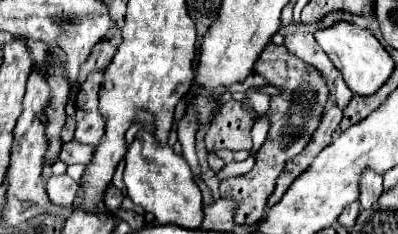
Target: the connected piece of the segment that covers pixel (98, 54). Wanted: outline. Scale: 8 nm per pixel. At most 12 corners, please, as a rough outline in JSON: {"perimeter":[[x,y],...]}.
{"perimeter":[[109,40],[95,44],[85,68],[81,68],[83,82],[89,72],[107,68],[117,46]]}

